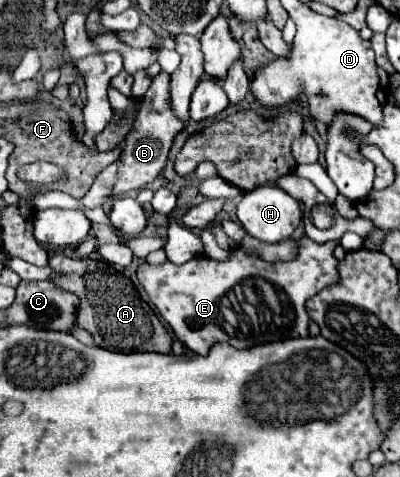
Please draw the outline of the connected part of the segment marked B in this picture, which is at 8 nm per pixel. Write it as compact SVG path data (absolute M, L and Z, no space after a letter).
M161 71L153 79L153 83L151 83L151 87L143 99L145 101L139 105L131 133L121 143L121 149L123 149L121 157L99 173L99 177L91 185L89 193L81 199L85 207L89 207L89 209L101 207L111 197L119 197L125 191L143 189L143 185L151 183L161 173L161 169L165 167L167 155L169 155L171 145L175 141L175 135L183 131L183 123L173 115L173 111L169 107L169 73Z

